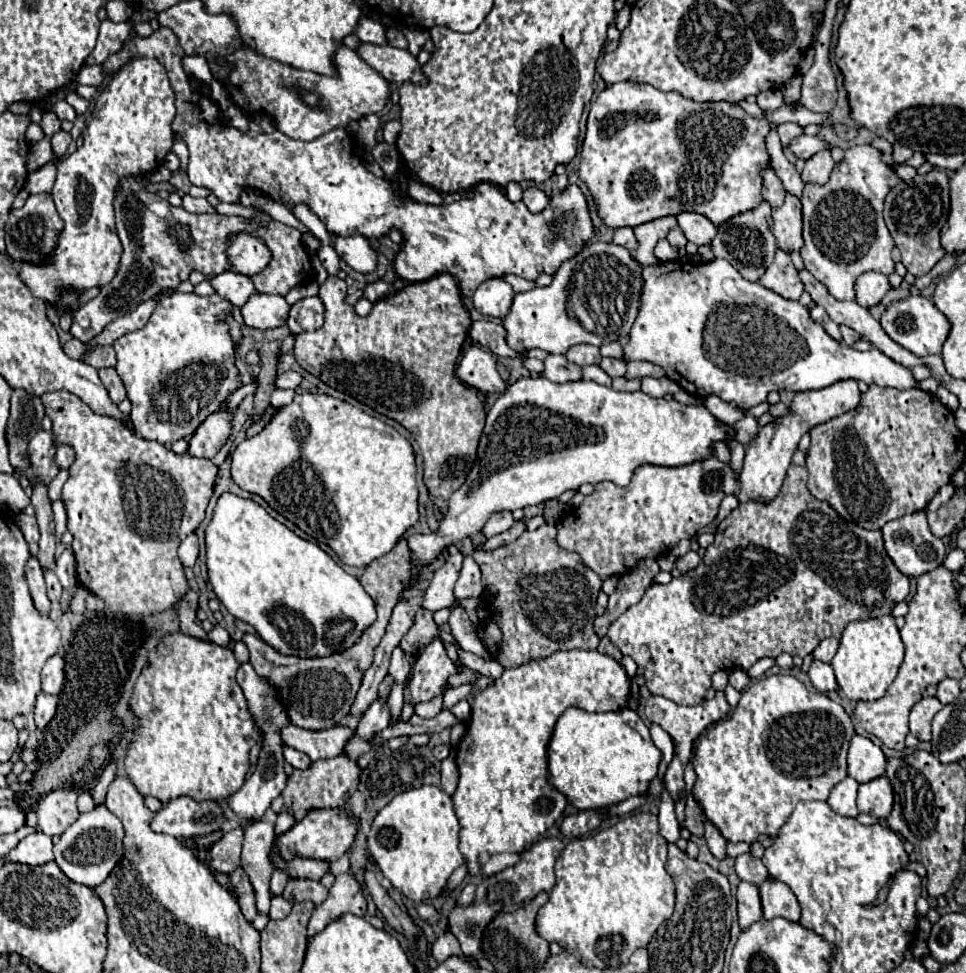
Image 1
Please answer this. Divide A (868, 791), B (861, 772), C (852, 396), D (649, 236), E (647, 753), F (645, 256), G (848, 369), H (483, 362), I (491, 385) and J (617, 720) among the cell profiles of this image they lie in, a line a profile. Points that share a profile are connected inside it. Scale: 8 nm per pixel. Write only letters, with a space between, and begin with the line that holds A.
A
B
C
D F
E J
G
H I

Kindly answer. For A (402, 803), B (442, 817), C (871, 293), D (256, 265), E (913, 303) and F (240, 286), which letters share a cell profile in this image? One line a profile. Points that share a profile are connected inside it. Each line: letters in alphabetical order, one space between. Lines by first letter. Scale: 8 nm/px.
A B
C
D
E
F

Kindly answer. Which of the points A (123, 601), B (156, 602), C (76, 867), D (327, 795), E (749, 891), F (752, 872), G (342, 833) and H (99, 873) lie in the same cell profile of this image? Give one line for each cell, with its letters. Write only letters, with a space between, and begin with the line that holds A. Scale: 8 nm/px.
A B
C H
D
E
F
G

